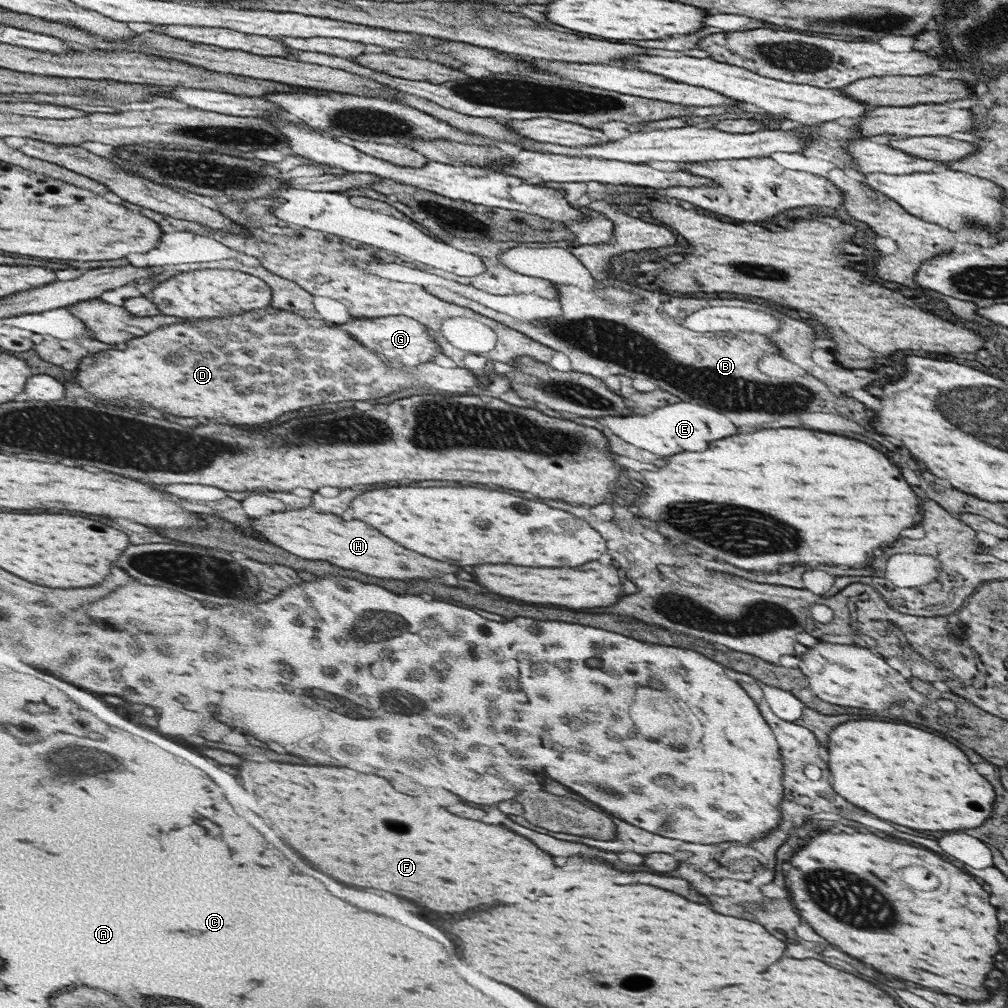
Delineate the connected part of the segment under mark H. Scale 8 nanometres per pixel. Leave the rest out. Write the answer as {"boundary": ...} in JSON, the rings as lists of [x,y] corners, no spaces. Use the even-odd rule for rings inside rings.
{"boundary":[[[288,510],[288,512],[274,512],[266,518],[254,520],[254,530],[264,536],[268,542],[278,544],[280,548],[302,556],[302,558],[316,558],[326,560],[330,564],[338,564],[342,568],[352,568],[368,576],[376,578],[394,578],[394,580],[410,580],[410,578],[432,578],[436,572],[458,572],[460,568],[436,562],[426,558],[418,552],[406,550],[394,540],[382,536],[378,530],[368,526],[360,520],[340,520],[334,514],[320,514],[312,510]]]}

